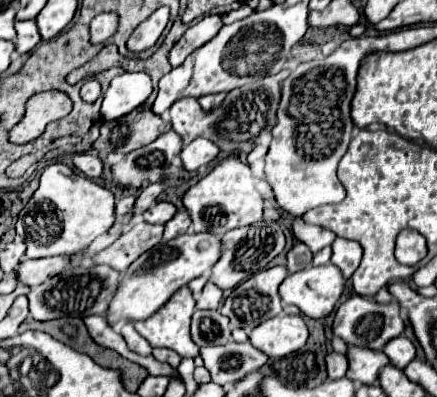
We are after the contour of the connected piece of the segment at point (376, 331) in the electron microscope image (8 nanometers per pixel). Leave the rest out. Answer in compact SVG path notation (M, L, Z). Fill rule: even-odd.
M351 296L335 310L333 320L333 334L343 338L347 344L359 346L359 348L371 348L371 350L383 350L383 346L401 336L405 332L405 322L401 318L401 306L397 300L389 304L379 304L373 298L365 296Z

